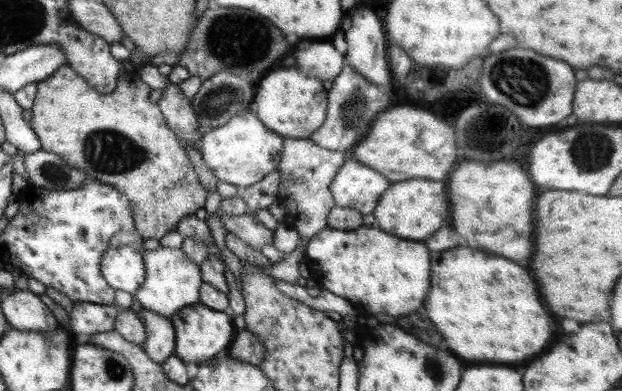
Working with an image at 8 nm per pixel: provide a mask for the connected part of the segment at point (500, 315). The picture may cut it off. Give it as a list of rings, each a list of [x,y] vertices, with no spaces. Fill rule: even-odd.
[[[454,247],[448,251],[430,251],[430,291],[424,303],[428,319],[440,331],[448,349],[464,361],[482,363],[482,365],[518,365],[502,361],[530,361],[544,351],[550,341],[550,313],[540,303],[536,295],[536,283],[530,273],[508,259],[486,257],[478,261],[478,251],[468,247]]]

